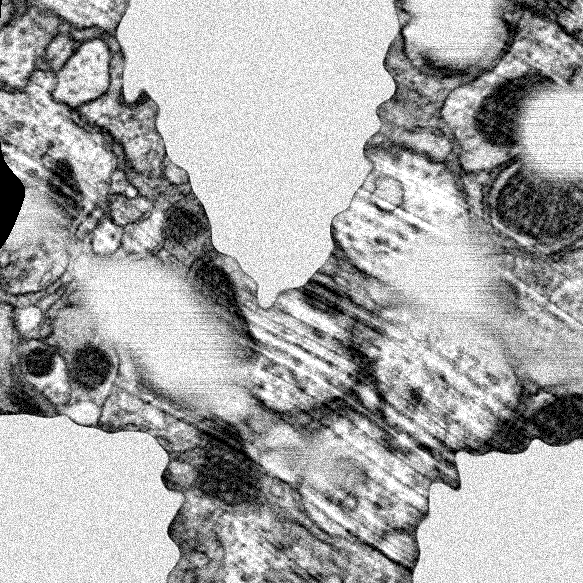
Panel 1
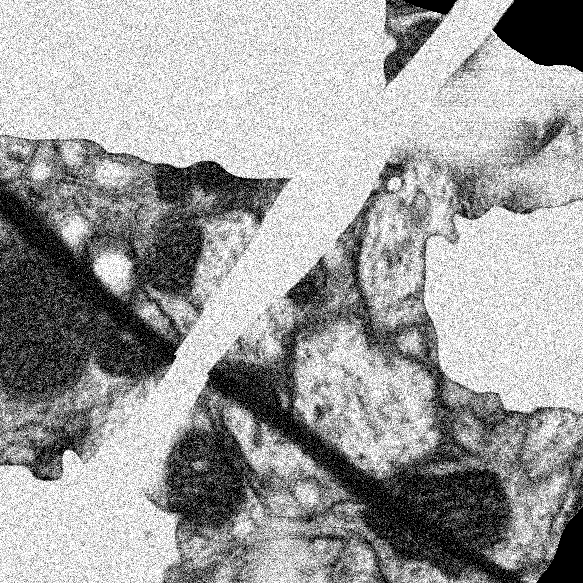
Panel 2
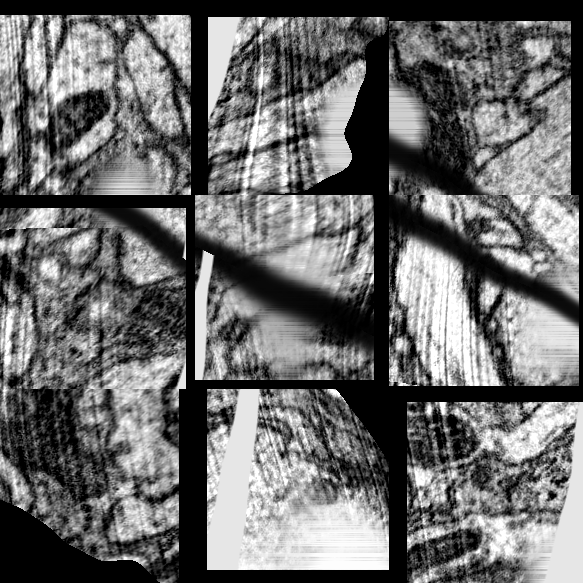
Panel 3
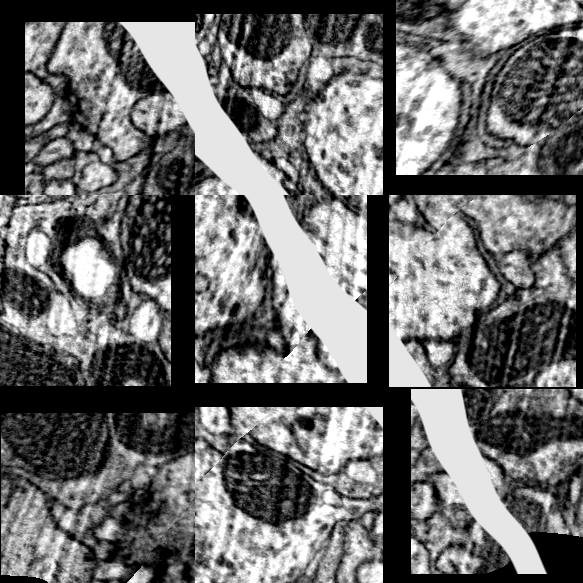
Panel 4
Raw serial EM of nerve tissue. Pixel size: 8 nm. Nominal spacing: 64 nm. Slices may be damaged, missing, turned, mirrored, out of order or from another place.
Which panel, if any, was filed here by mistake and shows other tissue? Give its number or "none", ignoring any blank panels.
3

